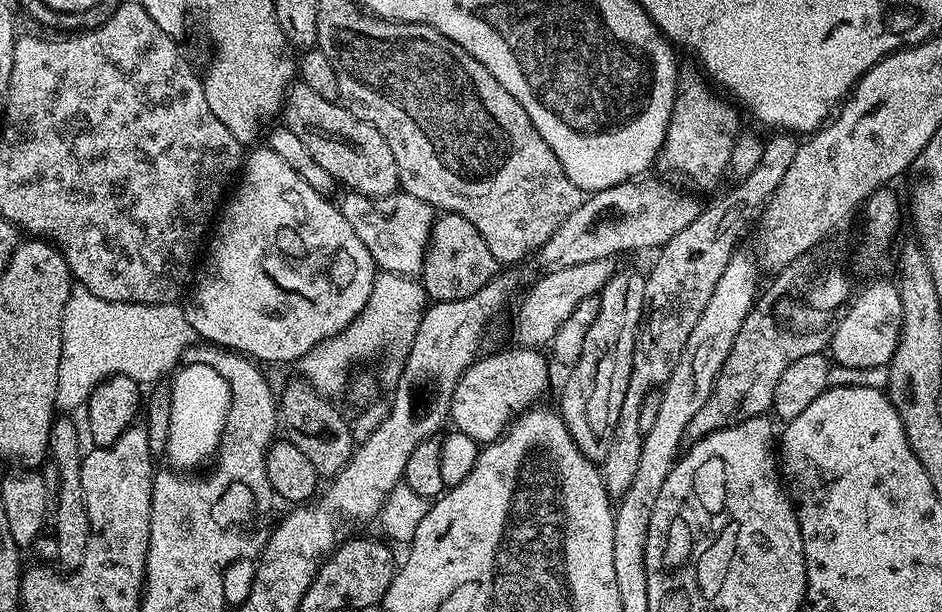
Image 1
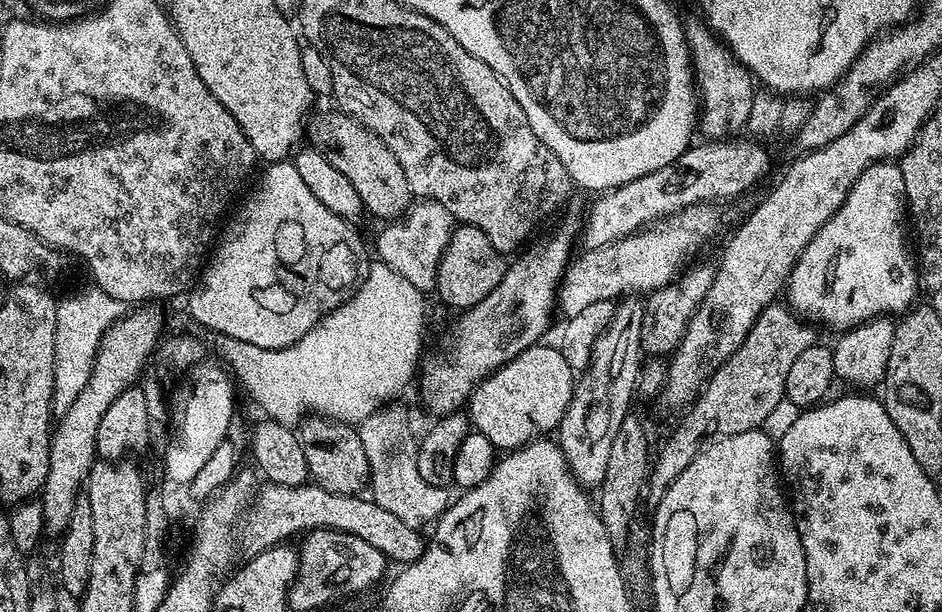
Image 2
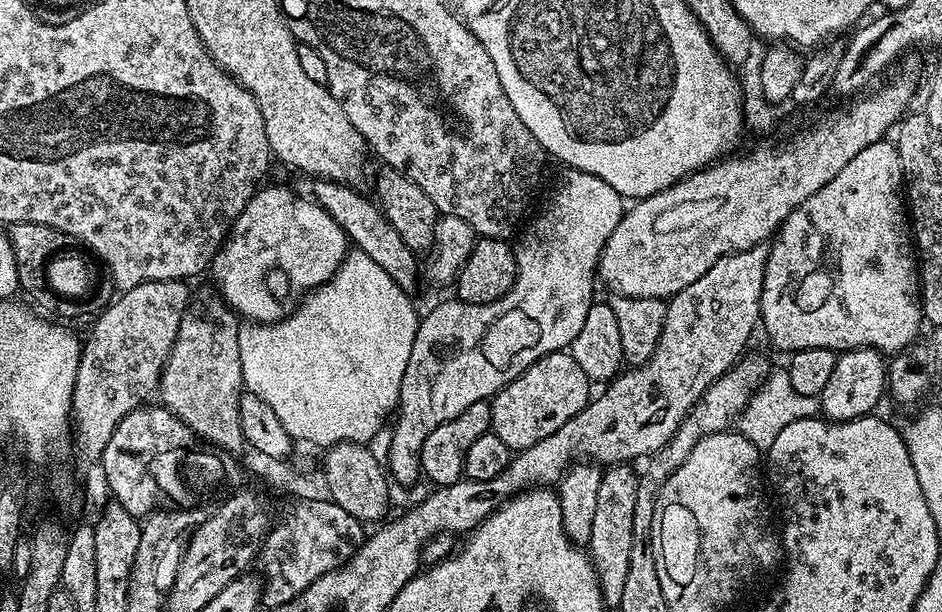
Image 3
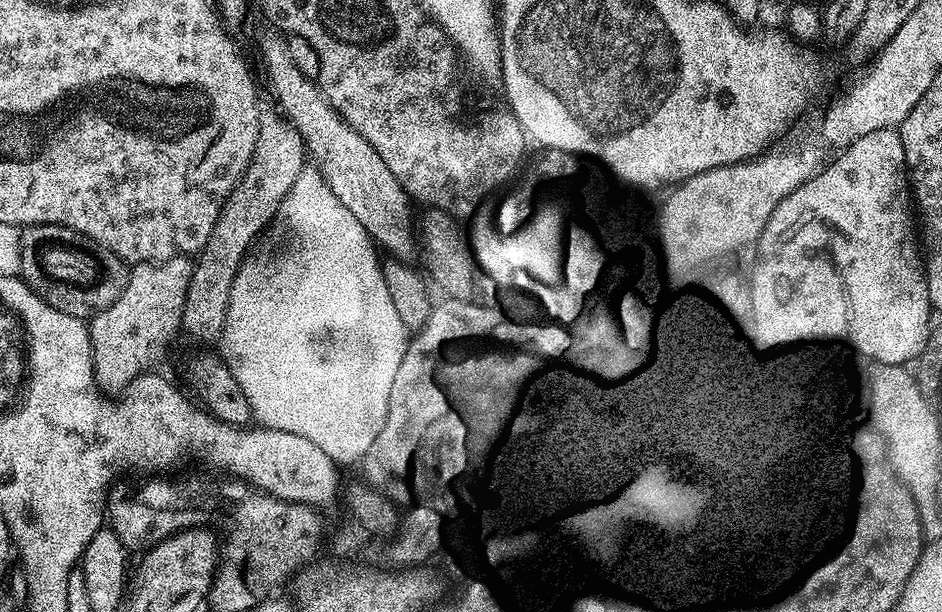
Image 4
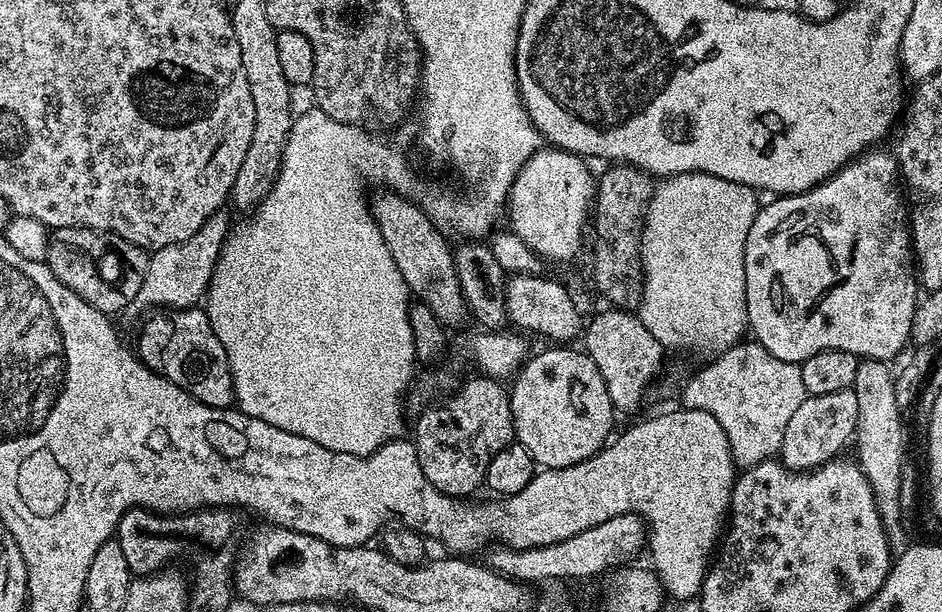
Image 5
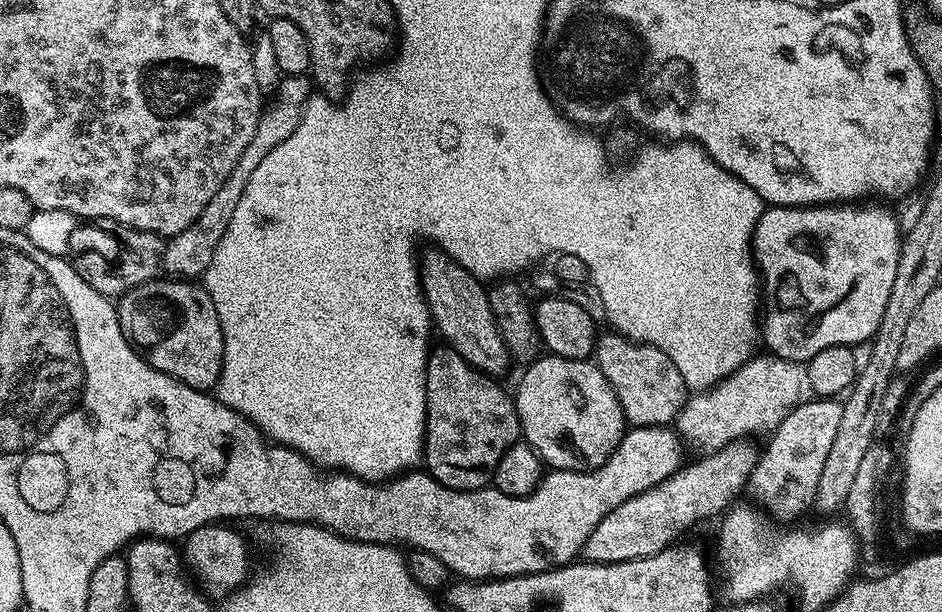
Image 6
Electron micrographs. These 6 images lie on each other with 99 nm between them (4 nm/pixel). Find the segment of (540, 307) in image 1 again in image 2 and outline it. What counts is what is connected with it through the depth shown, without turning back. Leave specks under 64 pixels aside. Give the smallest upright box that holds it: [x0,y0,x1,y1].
[559,203,720,317]

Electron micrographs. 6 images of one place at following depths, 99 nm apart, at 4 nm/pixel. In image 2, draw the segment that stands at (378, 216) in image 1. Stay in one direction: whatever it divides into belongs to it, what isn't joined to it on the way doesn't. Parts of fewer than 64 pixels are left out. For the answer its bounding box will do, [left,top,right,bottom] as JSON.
[376,198,454,293]

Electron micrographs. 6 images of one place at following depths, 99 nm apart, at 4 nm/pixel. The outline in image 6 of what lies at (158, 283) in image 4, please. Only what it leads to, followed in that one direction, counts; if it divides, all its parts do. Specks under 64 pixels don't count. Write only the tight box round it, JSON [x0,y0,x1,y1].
[163,75,310,278]

